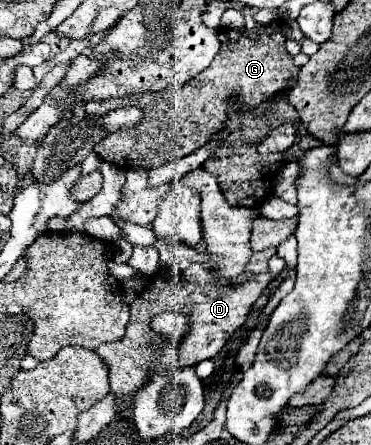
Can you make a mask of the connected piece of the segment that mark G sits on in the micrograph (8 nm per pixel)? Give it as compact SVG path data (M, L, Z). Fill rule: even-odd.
M282 18L270 24L256 24L256 40L252 40L246 28L220 28L220 52L212 60L210 68L202 70L194 80L180 88L166 88L160 92L146 92L140 96L112 98L104 102L88 102L86 112L92 116L104 116L114 108L136 106L144 112L144 118L134 124L134 128L120 128L110 136L104 136L94 152L106 160L114 162L122 170L130 168L156 168L166 162L184 158L204 146L214 132L220 132L226 122L228 96L238 96L238 100L250 108L256 108L264 100L288 88L288 80L298 80L300 68L294 64L292 56L286 52L284 42L284 22Z

